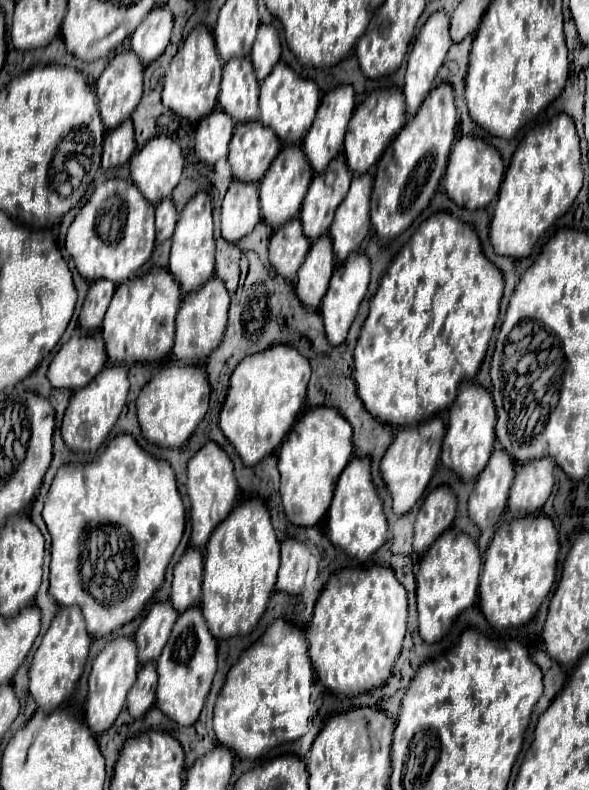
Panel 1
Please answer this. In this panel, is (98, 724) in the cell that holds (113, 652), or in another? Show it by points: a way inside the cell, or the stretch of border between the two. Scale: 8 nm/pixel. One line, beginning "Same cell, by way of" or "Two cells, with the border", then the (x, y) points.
Same cell, by way of (101, 670), (106, 712)

